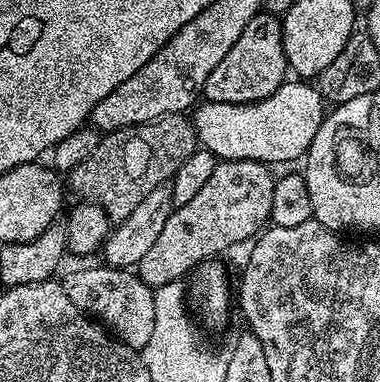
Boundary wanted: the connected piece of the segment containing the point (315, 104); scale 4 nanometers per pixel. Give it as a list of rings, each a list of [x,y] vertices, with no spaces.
[[[290,79],[276,93],[254,103],[203,100],[192,113],[199,144],[220,161],[256,160],[267,165],[301,160],[319,132],[326,107],[317,88],[306,81]]]

